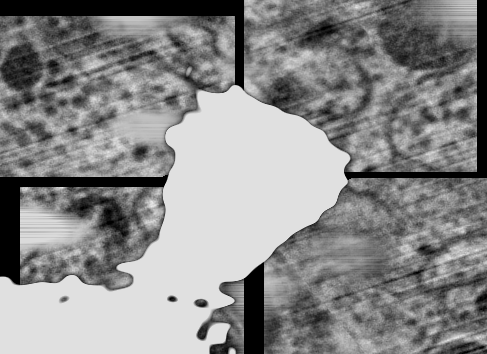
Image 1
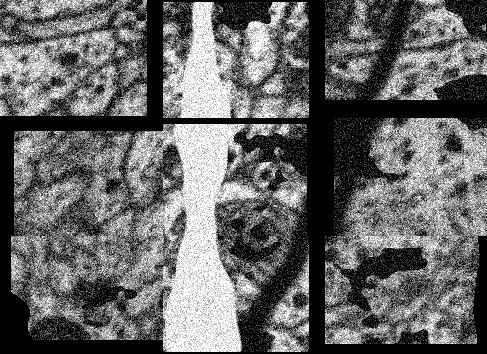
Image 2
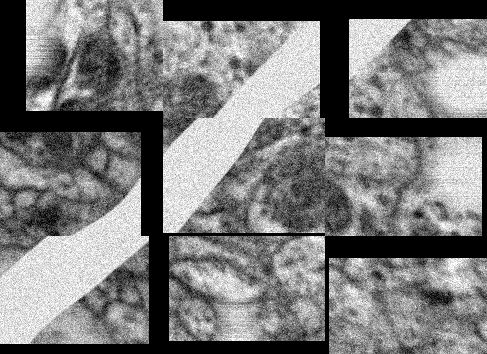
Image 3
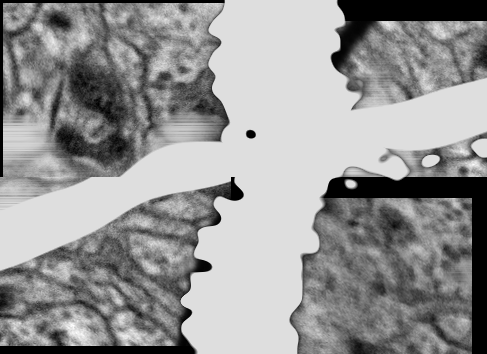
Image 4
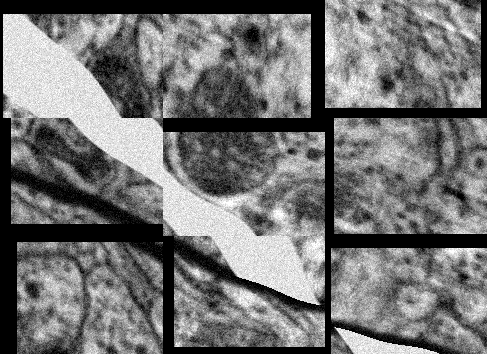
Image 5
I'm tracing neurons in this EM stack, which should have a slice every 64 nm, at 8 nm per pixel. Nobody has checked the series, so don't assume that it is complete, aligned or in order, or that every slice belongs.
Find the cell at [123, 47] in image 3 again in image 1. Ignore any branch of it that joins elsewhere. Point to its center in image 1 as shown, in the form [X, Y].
[198, 40]

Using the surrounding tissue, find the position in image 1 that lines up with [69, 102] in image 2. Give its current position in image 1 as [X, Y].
[468, 195]

